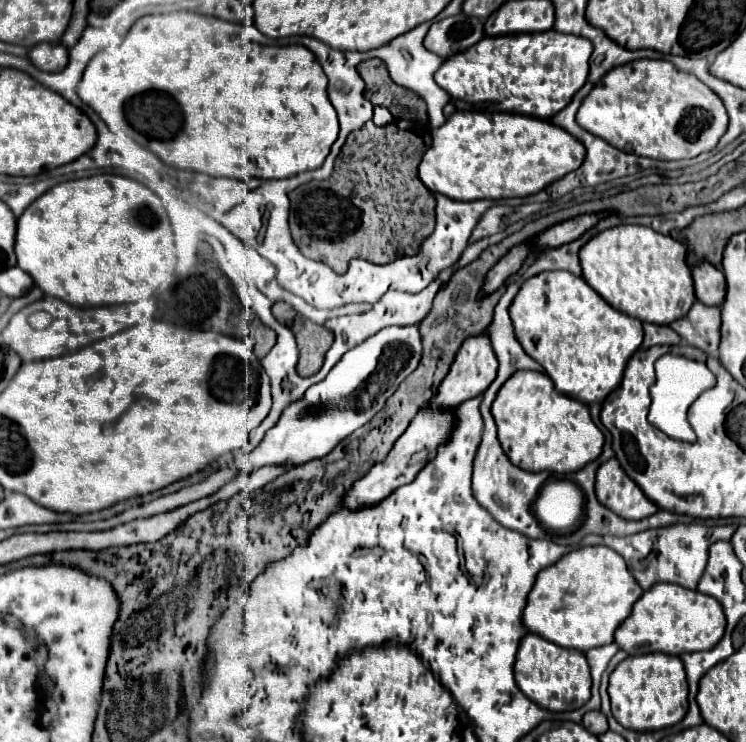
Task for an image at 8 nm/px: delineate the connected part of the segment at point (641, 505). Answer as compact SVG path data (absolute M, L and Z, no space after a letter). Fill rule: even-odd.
M610 459L600 465L596 473L596 495L608 509L624 519L644 519L660 511L644 491L624 473L616 459Z

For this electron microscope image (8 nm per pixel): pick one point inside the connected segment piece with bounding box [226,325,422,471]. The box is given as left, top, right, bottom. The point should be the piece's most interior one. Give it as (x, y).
(358, 387)

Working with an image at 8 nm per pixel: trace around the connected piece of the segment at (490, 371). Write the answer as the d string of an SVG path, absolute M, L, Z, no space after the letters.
M488 333L468 337L464 341L464 345L460 347L460 351L456 353L452 369L450 369L448 377L444 377L434 401L444 401L444 405L460 405L466 399L476 397L476 393L484 393L484 389L488 389L488 385L494 381L496 369L498 369L498 359L492 349L492 341L490 341Z

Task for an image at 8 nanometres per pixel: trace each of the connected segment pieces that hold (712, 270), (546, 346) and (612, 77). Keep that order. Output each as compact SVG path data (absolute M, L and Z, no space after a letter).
M698 265L694 271L694 289L696 297L704 305L720 305L726 295L724 273L712 265Z
M568 271L540 273L524 283L510 309L516 337L554 381L554 387L586 405L602 403L618 385L628 359L642 343L642 321L616 311L582 277Z
M640 59L634 63L620 65L610 73L606 73L606 77L600 79L594 85L594 89L584 97L576 113L576 123L588 133L608 141L612 147L624 153L634 153L640 157L650 157L660 161L672 161L672 159L692 159L700 153L712 151L728 127L728 115L720 97L716 97L712 89L702 85L702 81L690 77L690 73L680 73L668 61Z

